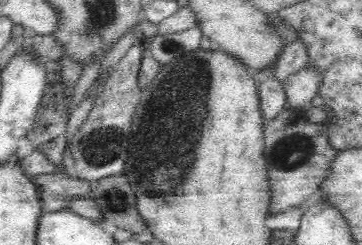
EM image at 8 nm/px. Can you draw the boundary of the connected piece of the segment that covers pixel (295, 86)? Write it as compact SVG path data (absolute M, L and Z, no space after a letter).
M303 68L285 78L282 82L285 93L285 108L303 113L309 110L319 83L320 76L314 68Z

